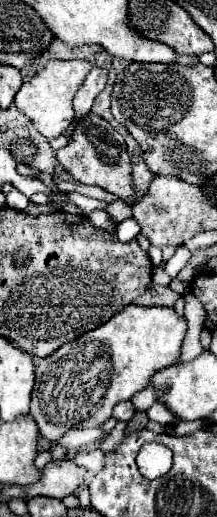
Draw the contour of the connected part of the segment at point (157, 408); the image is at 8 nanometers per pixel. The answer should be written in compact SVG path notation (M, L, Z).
M155 400L155 404L147 410L147 414L149 414L149 420L161 422L161 424L165 424L165 426L179 422L177 416L173 416L173 412L169 412L169 410L165 408L165 404L159 404L159 400Z

